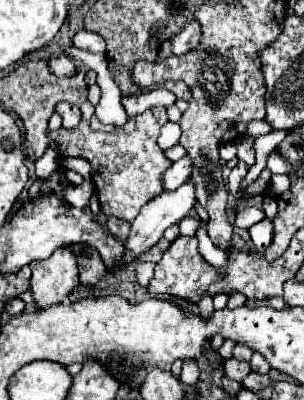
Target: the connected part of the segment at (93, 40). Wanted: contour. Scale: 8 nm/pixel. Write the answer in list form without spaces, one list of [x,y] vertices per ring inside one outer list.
[[[78,31],[72,39],[72,43],[78,47],[78,49],[86,49],[86,51],[94,51],[94,53],[106,53],[106,43],[104,39],[98,35],[98,33],[92,33],[92,31]]]

